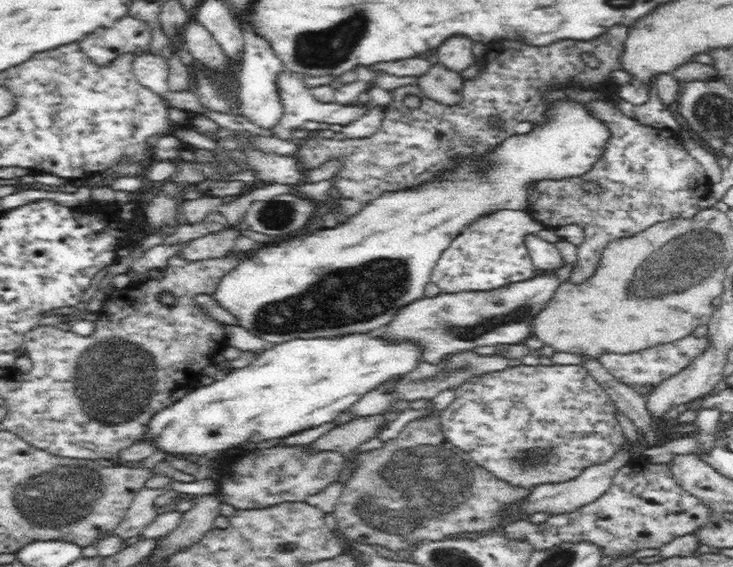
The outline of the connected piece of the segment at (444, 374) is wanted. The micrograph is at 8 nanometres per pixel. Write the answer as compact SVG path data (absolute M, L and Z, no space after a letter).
M463 351L458 354L452 354L447 359L441 359L436 364L422 362L413 373L406 374L397 380L390 381L382 385L380 389L372 390L368 394L362 395L354 406L350 406L349 411L357 417L375 416L384 414L388 405L398 399L411 401L424 398L426 401L433 399L443 390L456 388L465 383L470 377L480 376L482 374L501 371L510 366L522 364L516 358L502 358L497 355L480 355L473 351Z

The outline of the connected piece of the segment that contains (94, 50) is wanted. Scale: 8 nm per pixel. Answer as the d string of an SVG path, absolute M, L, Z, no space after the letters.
M127 15L108 30L98 30L96 34L80 40L80 48L93 62L107 66L121 54L148 52L151 33L148 25Z

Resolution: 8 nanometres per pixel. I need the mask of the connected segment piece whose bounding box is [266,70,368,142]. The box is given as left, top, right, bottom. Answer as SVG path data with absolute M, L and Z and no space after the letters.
M283 70L276 75L275 85L279 96L279 104L282 105L282 114L277 120L278 122L271 128L266 129L266 132L268 132L268 136L274 136L274 138L280 138L280 140L286 140L286 142L296 142L296 138L292 136L293 131L299 129L308 120L346 126L368 112L365 105L360 103L342 106L336 102L320 102L311 94L303 79L296 74L290 73L288 70Z

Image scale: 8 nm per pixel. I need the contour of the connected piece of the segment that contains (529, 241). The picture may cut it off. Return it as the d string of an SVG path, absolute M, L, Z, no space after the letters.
M536 233L530 234L526 238L526 247L528 247L530 258L540 274L555 274L559 268L566 266L564 258L562 258L562 254L556 249L556 246L545 241Z

